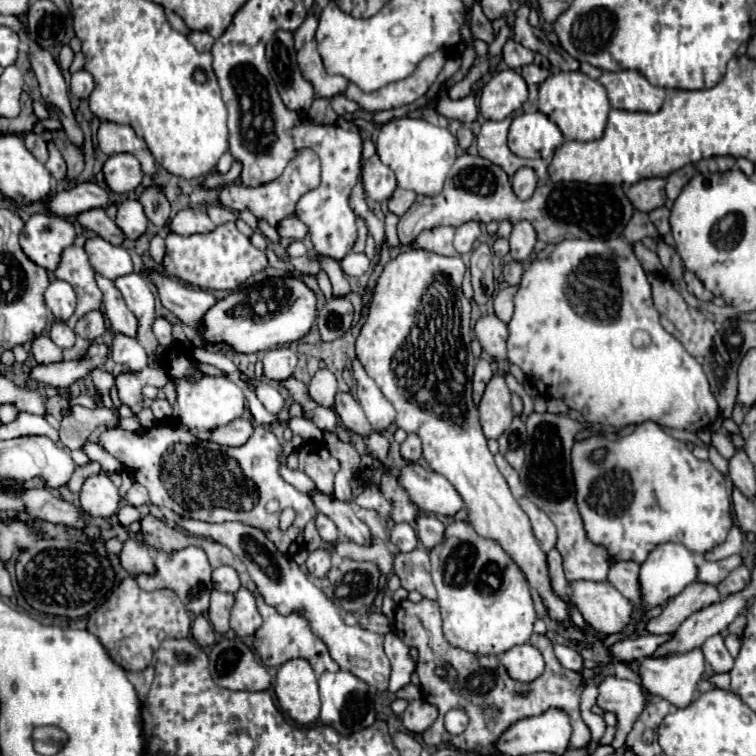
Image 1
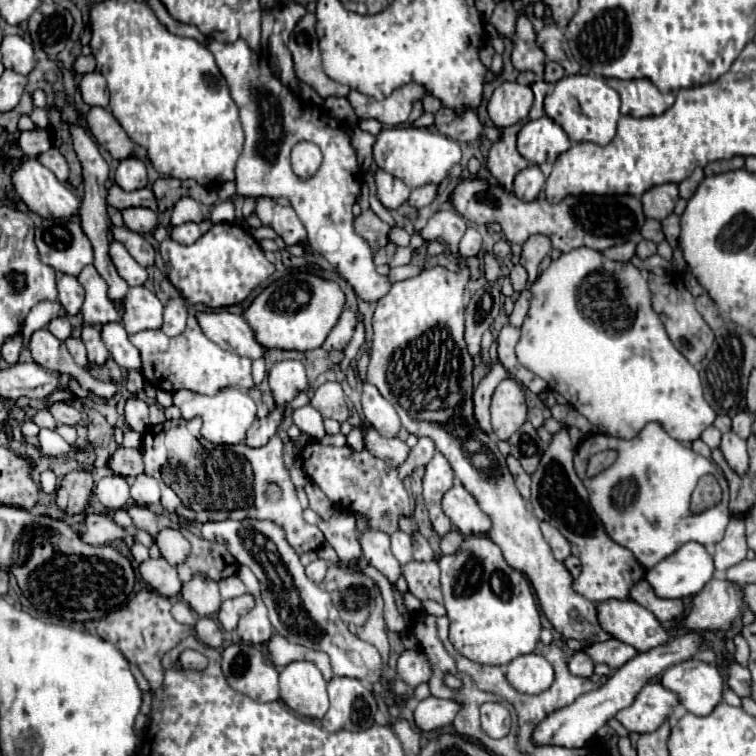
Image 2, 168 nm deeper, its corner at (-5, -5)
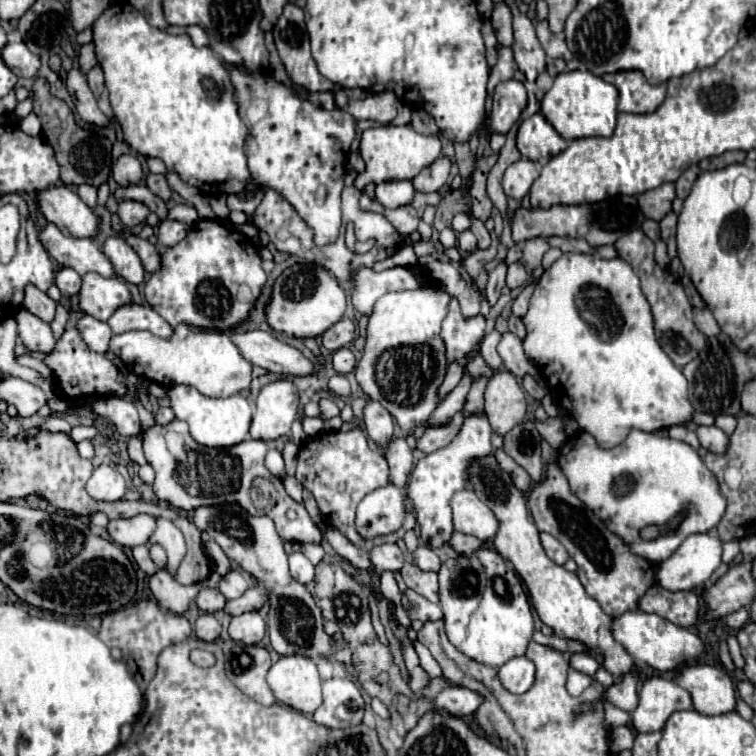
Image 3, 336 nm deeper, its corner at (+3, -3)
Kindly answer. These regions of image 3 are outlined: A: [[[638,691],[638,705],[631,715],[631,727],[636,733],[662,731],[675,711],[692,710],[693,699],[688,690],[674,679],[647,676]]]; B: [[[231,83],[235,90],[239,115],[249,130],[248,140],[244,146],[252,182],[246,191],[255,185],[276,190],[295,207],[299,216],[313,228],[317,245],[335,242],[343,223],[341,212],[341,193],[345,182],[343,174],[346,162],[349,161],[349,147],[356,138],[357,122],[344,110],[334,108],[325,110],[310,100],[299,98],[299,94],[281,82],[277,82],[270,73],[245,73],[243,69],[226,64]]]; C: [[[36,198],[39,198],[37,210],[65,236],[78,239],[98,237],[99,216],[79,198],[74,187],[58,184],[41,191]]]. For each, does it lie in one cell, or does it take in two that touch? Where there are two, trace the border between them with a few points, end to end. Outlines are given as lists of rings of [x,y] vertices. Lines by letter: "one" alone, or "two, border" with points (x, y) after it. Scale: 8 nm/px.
A: one
B: one
C: one

